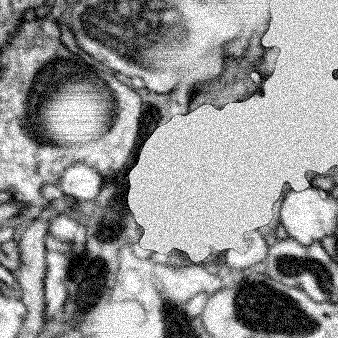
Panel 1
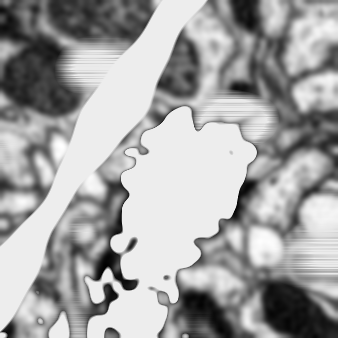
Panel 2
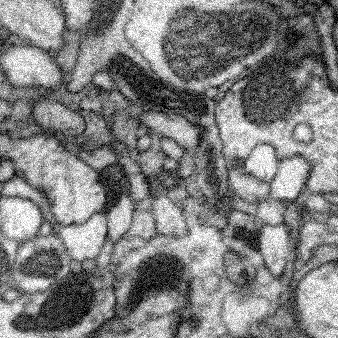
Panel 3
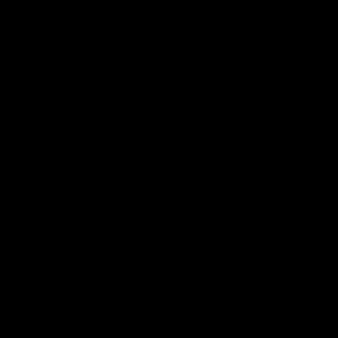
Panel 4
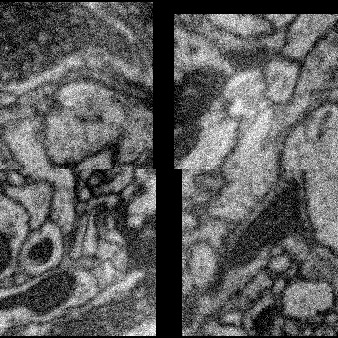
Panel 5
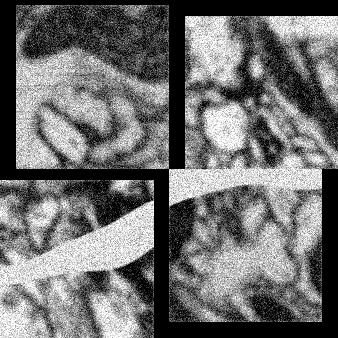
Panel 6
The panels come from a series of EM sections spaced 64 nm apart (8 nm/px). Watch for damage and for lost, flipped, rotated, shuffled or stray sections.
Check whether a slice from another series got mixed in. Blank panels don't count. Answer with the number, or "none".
none

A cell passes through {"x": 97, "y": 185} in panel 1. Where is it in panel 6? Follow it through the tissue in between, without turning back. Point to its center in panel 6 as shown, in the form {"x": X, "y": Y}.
{"x": 70, "y": 143}

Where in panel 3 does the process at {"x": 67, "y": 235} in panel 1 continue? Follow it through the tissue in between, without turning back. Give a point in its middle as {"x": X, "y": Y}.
{"x": 270, "y": 213}

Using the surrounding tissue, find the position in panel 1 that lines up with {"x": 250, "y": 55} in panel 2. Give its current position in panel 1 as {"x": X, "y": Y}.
{"x": 243, "y": 37}

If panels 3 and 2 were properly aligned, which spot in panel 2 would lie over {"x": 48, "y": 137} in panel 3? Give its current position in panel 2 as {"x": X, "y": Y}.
{"x": 308, "y": 146}

